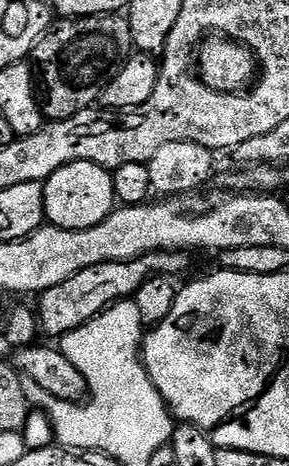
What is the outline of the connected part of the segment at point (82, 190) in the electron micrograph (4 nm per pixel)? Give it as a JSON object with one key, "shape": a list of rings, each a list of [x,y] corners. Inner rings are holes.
{"shape":[[[73,162],[61,166],[43,184],[45,220],[48,225],[65,230],[89,230],[103,221],[117,207],[111,172],[93,162]]]}

